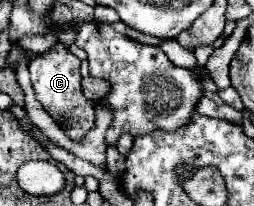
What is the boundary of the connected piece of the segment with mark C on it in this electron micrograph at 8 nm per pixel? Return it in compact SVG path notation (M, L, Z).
M58 44L46 54L32 56L30 64L30 76L36 100L42 104L42 108L58 122L58 126L66 132L70 140L82 142L88 130L94 128L94 102L86 100L80 88L80 60L68 52L66 46Z

